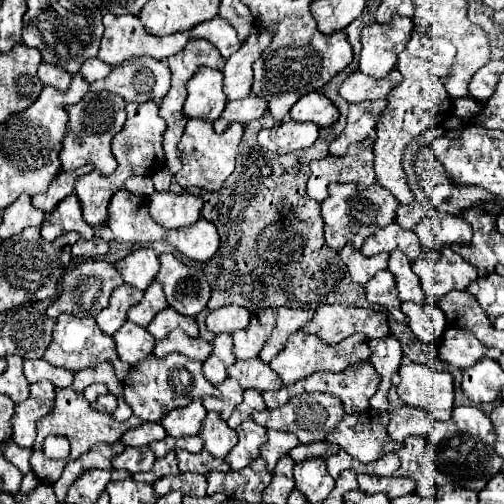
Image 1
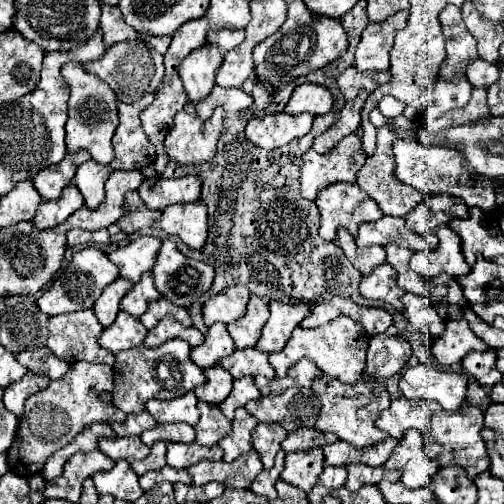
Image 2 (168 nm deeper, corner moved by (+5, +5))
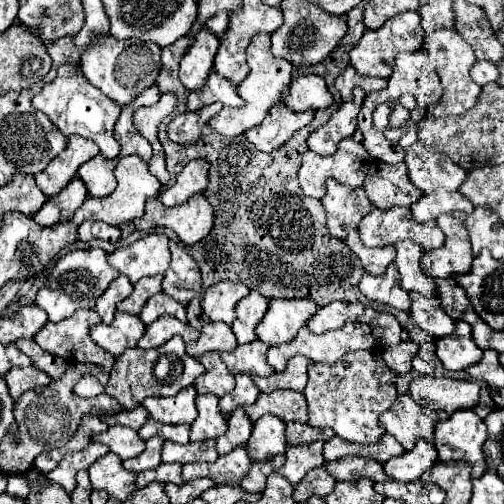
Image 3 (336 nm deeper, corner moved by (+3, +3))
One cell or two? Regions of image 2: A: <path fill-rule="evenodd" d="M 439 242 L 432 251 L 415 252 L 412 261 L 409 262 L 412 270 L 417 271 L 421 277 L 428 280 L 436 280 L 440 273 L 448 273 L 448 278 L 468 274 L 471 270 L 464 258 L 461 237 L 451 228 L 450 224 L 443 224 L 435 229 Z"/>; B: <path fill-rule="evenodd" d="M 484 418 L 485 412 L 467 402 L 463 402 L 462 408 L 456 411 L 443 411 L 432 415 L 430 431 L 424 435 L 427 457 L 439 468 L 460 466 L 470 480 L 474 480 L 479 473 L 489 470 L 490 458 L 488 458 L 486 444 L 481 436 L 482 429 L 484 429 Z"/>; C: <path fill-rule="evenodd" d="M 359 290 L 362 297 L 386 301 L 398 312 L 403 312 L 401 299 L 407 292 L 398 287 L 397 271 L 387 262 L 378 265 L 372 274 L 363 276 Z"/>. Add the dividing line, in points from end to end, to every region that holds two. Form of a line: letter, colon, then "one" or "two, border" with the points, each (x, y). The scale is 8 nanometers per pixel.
A: one
B: one
C: one

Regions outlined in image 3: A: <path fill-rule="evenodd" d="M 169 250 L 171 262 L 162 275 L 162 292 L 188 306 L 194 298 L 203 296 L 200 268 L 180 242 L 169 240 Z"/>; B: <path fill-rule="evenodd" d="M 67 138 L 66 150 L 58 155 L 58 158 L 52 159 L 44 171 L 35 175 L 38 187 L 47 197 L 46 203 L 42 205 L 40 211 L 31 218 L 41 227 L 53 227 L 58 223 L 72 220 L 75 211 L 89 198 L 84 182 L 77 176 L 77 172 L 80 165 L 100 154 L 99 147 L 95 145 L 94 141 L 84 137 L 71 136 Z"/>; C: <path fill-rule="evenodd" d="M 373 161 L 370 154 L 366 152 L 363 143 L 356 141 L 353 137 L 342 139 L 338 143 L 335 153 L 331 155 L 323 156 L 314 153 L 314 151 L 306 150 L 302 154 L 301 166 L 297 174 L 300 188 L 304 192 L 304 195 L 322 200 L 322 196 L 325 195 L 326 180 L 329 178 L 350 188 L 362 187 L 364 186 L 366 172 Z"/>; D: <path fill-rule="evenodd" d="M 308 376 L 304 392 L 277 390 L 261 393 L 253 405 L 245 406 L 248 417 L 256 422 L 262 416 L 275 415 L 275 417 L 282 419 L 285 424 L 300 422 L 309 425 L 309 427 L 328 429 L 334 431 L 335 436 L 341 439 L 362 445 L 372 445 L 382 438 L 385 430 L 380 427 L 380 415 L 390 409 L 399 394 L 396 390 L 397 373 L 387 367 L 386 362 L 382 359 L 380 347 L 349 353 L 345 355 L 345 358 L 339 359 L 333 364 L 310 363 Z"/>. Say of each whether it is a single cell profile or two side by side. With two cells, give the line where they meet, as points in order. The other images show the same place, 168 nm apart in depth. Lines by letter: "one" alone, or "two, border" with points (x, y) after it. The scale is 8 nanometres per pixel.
A: one
B: two, border (76, 176), (59, 192), (47, 198)
C: one
D: two, border (303, 392), (302, 394), (307, 403), (307, 423)

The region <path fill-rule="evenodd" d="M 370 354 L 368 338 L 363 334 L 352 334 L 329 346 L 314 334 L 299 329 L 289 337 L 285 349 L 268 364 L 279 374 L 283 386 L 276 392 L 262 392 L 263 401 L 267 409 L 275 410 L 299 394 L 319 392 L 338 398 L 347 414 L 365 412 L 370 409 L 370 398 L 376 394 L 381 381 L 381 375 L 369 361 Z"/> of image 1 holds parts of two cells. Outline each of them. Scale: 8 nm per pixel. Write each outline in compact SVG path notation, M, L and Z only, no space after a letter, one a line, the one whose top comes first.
M299 329L298 332L289 337L285 349L281 350L280 354L277 354L268 366L279 374L284 386L289 386L307 378L310 374L315 374L315 372L344 372L348 366L356 365L356 362L369 361L370 354L368 338L363 334L352 334L341 342L329 346L321 342L319 337L314 336L314 334L307 334Z
M364 360L356 362L354 366L348 366L344 372L321 371L310 374L307 378L303 378L293 385L282 386L276 392L262 392L263 401L267 405L267 409L275 410L284 406L289 399L294 398L305 392L319 392L330 394L334 398L338 398L347 414L360 414L370 409L370 398L376 394L381 381L381 375L374 370L370 361Z

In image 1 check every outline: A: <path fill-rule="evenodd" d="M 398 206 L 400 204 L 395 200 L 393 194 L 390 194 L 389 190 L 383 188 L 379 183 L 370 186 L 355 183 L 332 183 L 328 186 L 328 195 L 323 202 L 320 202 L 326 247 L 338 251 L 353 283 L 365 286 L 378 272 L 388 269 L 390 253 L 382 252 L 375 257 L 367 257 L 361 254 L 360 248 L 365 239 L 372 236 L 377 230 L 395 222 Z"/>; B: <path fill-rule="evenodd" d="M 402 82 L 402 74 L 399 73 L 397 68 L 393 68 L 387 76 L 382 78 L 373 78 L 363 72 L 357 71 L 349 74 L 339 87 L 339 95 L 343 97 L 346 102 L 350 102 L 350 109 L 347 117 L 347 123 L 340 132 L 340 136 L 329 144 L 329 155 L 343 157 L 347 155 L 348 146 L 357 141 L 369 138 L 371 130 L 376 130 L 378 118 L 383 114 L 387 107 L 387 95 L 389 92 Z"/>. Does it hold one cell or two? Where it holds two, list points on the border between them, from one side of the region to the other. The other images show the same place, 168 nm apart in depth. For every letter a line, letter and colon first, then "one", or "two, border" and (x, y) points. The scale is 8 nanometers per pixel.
A: two, border (359, 250), (347, 242), (339, 251)
B: two, border (385, 99), (365, 99), (350, 103)

